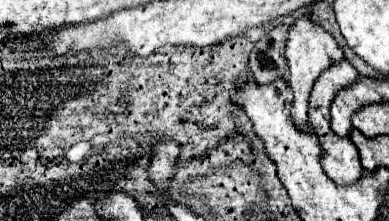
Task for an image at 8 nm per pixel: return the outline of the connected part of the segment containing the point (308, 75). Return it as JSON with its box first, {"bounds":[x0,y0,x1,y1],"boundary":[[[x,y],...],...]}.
{"bounds":[286,18,344,132],"boundary":[[[300,18],[300,20],[296,20],[294,26],[290,26],[290,34],[286,40],[286,60],[290,66],[288,84],[294,92],[292,116],[300,130],[312,132],[310,120],[308,120],[308,104],[310,104],[310,92],[312,92],[314,80],[318,80],[318,76],[322,72],[326,72],[326,68],[330,68],[330,64],[340,64],[344,60],[344,54],[342,54],[340,46],[336,44],[336,40],[324,28],[320,28],[318,24],[312,24],[308,18]]]}

